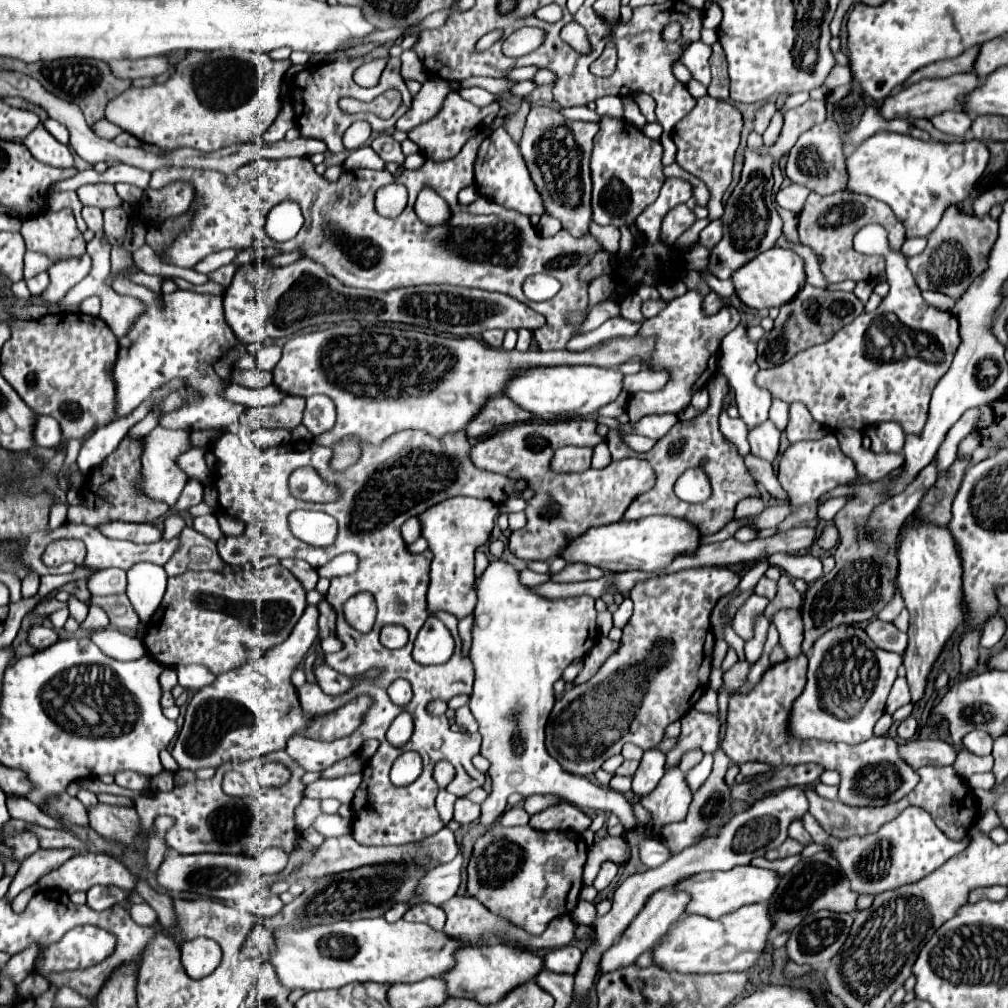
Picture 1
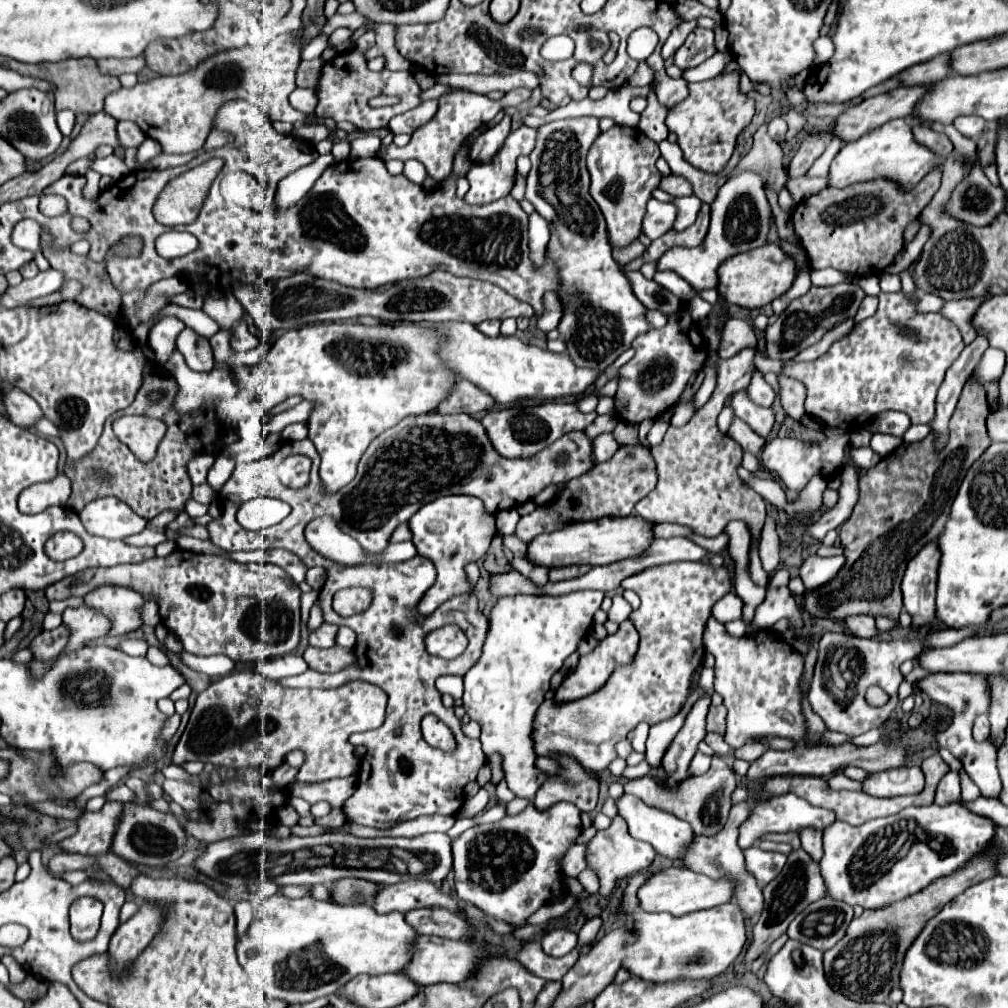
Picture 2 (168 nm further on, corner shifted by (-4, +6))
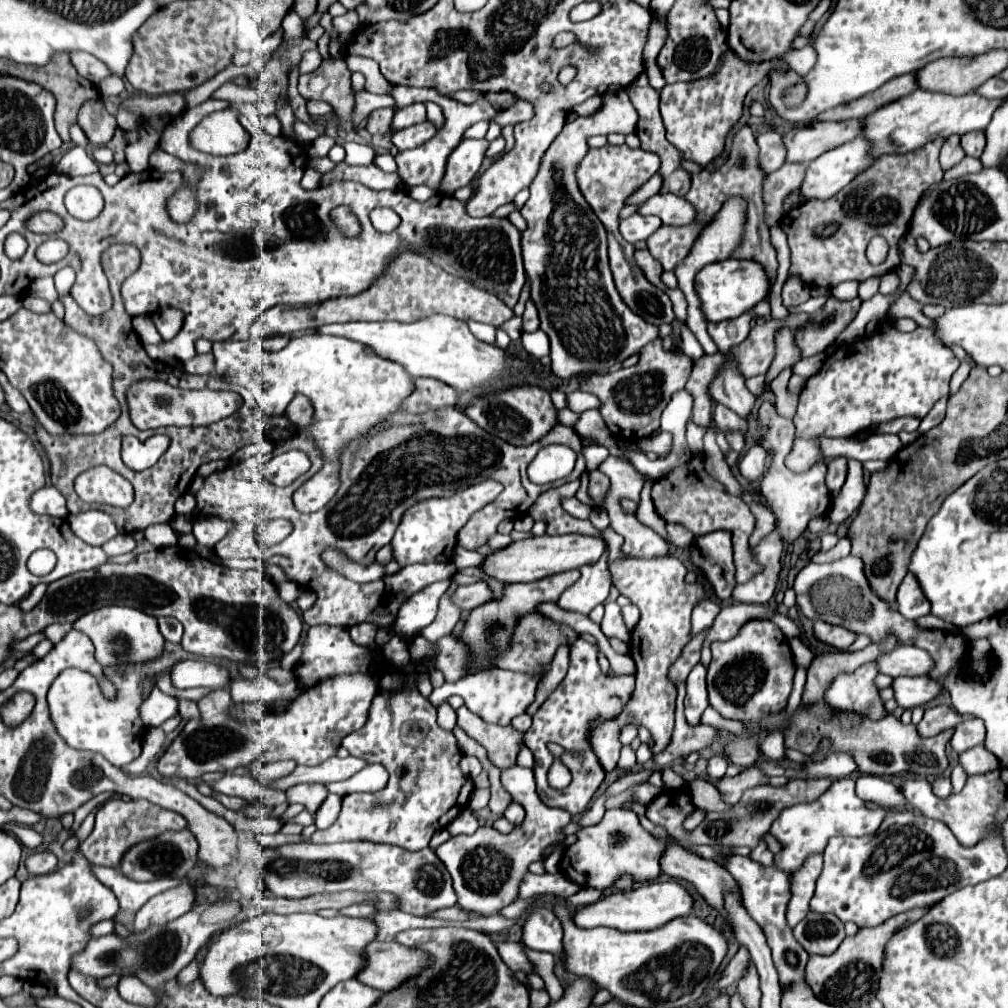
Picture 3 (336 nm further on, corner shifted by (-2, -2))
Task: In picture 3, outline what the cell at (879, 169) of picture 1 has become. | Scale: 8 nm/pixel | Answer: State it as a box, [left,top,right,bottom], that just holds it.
[799,137,873,199]

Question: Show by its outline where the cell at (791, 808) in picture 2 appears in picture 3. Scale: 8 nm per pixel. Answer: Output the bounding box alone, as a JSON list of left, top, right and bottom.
[769,779,887,874]

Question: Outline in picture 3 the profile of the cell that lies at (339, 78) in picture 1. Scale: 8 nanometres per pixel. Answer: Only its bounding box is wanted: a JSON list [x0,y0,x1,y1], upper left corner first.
[393,103,427,129]

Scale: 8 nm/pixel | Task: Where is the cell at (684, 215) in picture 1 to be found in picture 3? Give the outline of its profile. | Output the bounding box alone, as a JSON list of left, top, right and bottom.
[619,213,661,243]

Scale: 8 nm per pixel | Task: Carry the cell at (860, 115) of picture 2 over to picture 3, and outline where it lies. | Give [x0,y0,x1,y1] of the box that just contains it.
[783,119,861,163]

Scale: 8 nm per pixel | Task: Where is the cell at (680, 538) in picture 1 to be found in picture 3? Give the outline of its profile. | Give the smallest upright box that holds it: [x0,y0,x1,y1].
[481,535,605,583]

